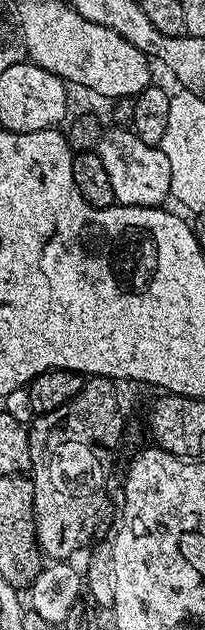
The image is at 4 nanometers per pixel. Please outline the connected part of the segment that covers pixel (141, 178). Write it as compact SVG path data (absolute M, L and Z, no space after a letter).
M108 127L99 139L97 151L120 205L157 208L164 203L163 199L171 196L169 158L165 158L162 147L141 142L141 138L137 138L130 127Z

